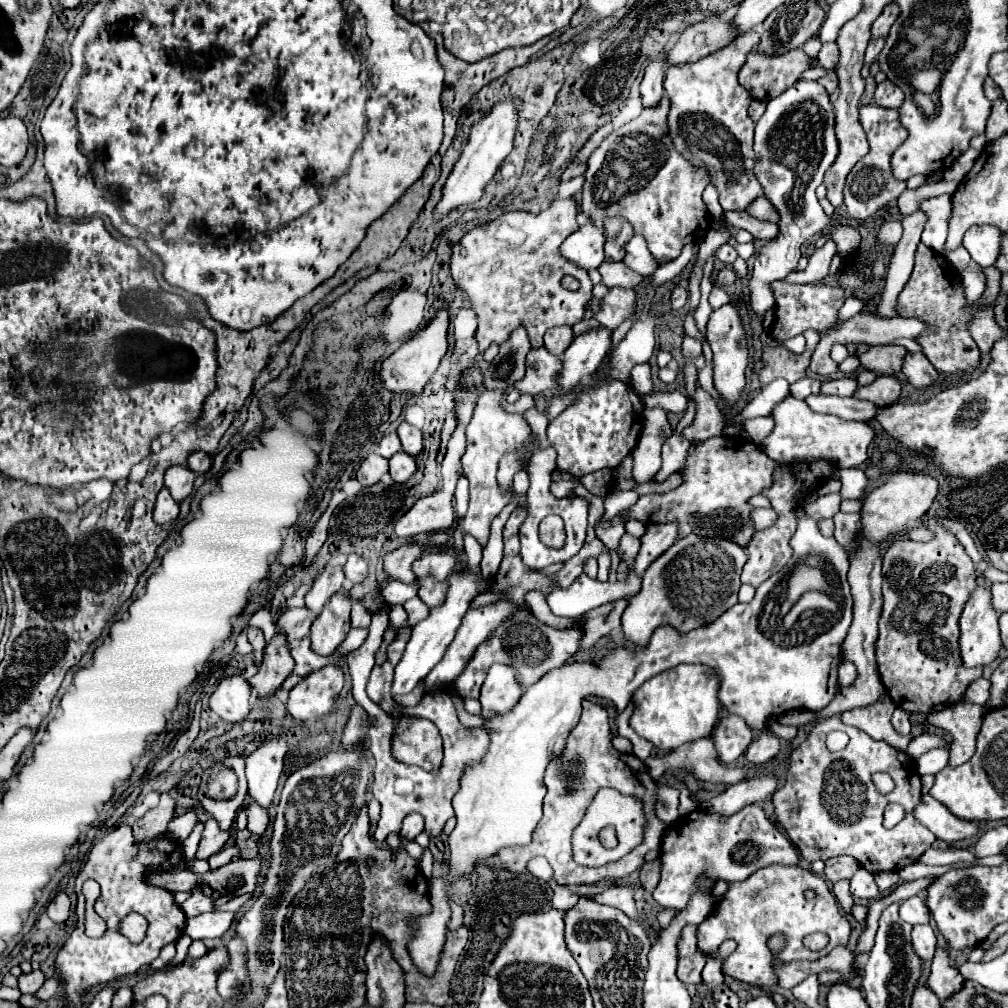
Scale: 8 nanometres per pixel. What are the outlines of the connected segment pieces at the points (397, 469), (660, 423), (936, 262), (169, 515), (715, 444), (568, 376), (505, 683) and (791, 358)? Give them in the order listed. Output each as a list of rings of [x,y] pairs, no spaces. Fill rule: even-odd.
[[[398,452],[396,456],[392,456],[390,460],[390,476],[392,476],[392,480],[394,482],[406,482],[412,474],[414,474],[414,470],[416,470],[416,462],[414,462],[414,458],[412,456],[408,456],[406,452]]]
[[[660,408],[644,410],[642,420],[642,434],[640,440],[632,452],[634,466],[632,466],[632,478],[636,484],[648,482],[652,474],[660,470],[660,448],[670,438],[672,428],[668,424],[668,416]]]
[[[918,244],[912,276],[898,296],[898,314],[902,318],[918,318],[924,324],[928,324],[928,330],[924,330],[916,338],[916,342],[922,346],[924,356],[932,362],[932,366],[938,372],[958,374],[958,372],[966,372],[966,370],[976,370],[980,364],[980,352],[976,348],[972,334],[968,332],[968,326],[970,326],[974,314],[982,306],[995,302],[996,296],[1000,292],[1001,279],[1001,272],[996,266],[983,270],[986,275],[986,290],[974,304],[970,304],[964,296],[964,284],[960,280],[960,274],[956,272],[956,268],[944,256],[934,252],[932,248]]]
[[[162,488],[158,492],[156,498],[156,506],[154,506],[154,522],[156,524],[172,524],[178,518],[178,502],[170,496],[168,488]]]
[[[712,436],[690,446],[686,462],[680,468],[682,482],[678,488],[664,494],[640,496],[638,502],[630,506],[628,518],[638,518],[642,522],[678,520],[680,538],[688,534],[714,534],[744,548],[754,534],[752,522],[748,518],[752,508],[746,500],[772,484],[772,472],[774,462],[762,450],[758,450],[754,442],[748,442],[740,436]]]
[[[598,326],[594,330],[576,336],[562,354],[564,360],[564,372],[560,378],[562,390],[574,388],[580,380],[596,372],[596,368],[608,354],[610,346],[612,346],[612,332],[606,326]]]
[[[494,664],[482,684],[480,704],[482,704],[482,720],[490,720],[508,712],[520,700],[522,688],[516,684],[514,670],[510,666]]]
[[[806,330],[804,332],[806,338],[806,350],[802,354],[794,354],[790,350],[786,350],[784,346],[768,346],[764,348],[762,354],[762,362],[764,368],[760,370],[760,380],[762,384],[772,382],[774,378],[784,378],[790,384],[794,384],[800,378],[806,378],[806,368],[810,362],[810,356],[814,352],[814,346],[818,344],[820,336],[814,330]]]

